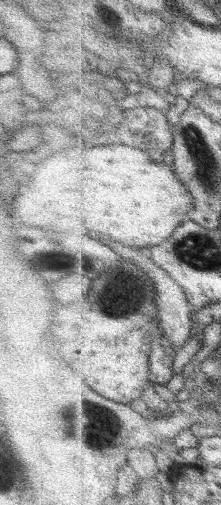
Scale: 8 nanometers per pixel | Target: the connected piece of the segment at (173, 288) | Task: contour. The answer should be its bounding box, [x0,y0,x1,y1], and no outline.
[110,241,194,350]

